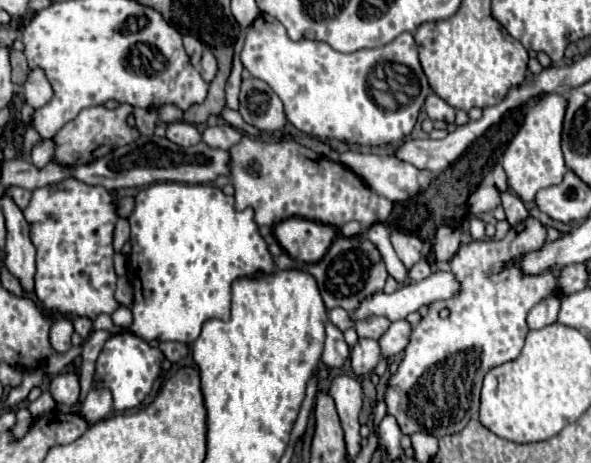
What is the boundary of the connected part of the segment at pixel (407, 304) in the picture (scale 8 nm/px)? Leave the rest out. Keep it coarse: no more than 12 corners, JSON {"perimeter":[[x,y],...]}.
{"perimeter":[[436,271],[394,293],[372,293],[350,313],[390,321],[458,295],[452,271]]}

